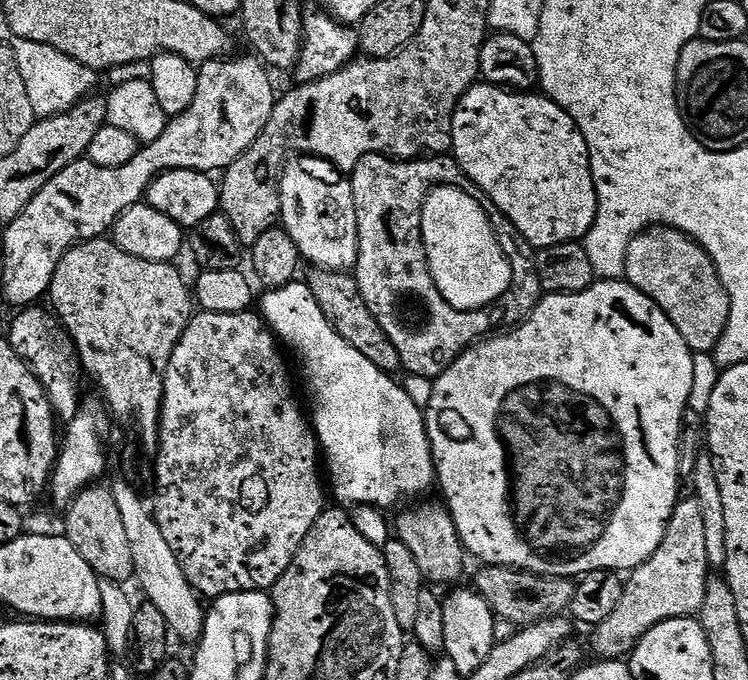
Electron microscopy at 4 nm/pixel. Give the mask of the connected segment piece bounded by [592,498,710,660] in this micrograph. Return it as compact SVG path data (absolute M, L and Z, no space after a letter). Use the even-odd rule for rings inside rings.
M684 498L670 514L666 534L654 554L642 566L633 568L624 580L622 598L606 622L595 625L592 648L601 660L624 660L632 655L636 643L654 626L667 620L692 618L706 598L710 565L706 558L706 537L702 506L694 498Z

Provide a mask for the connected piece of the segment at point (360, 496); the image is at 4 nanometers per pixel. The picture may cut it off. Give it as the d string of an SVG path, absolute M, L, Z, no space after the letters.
M293 282L281 288L267 289L263 294L265 296L258 300L259 315L264 317L277 340L292 347L301 370L308 375L308 384L312 387L310 423L320 441L327 479L328 476L332 479L331 495L333 492L341 500L337 501L344 506L369 504L381 510L389 510L399 500L412 502L428 494L423 492L430 491L437 483L436 463L432 460L428 425L422 409L414 404L399 383L392 381L395 379L389 373L374 366L370 358L358 354L358 350L354 350L346 338L336 333L334 326L326 322L326 314L322 314L318 302L314 302L307 283Z

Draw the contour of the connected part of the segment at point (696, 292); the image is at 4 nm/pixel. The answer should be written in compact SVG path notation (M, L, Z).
M653 226L630 242L624 274L629 284L642 290L642 294L646 294L646 298L654 301L662 310L662 314L666 314L666 318L674 322L674 330L683 338L687 351L693 354L715 353L718 342L726 330L726 322L730 318L730 298L726 294L726 286L722 286L722 278L718 278L714 262L701 244L697 244L674 227Z

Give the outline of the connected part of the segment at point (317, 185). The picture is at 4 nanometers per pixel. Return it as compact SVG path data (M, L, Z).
M285 163L283 171L280 174L280 196L281 196L281 210L279 223L288 231L290 238L294 238L294 246L298 246L301 257L305 261L309 260L309 265L325 268L331 272L347 272L351 273L356 266L356 259L358 258L358 218L354 210L354 194L352 193L352 181L348 178L340 178L344 180L323 180L320 176L315 176L312 172L307 172L300 164Z

